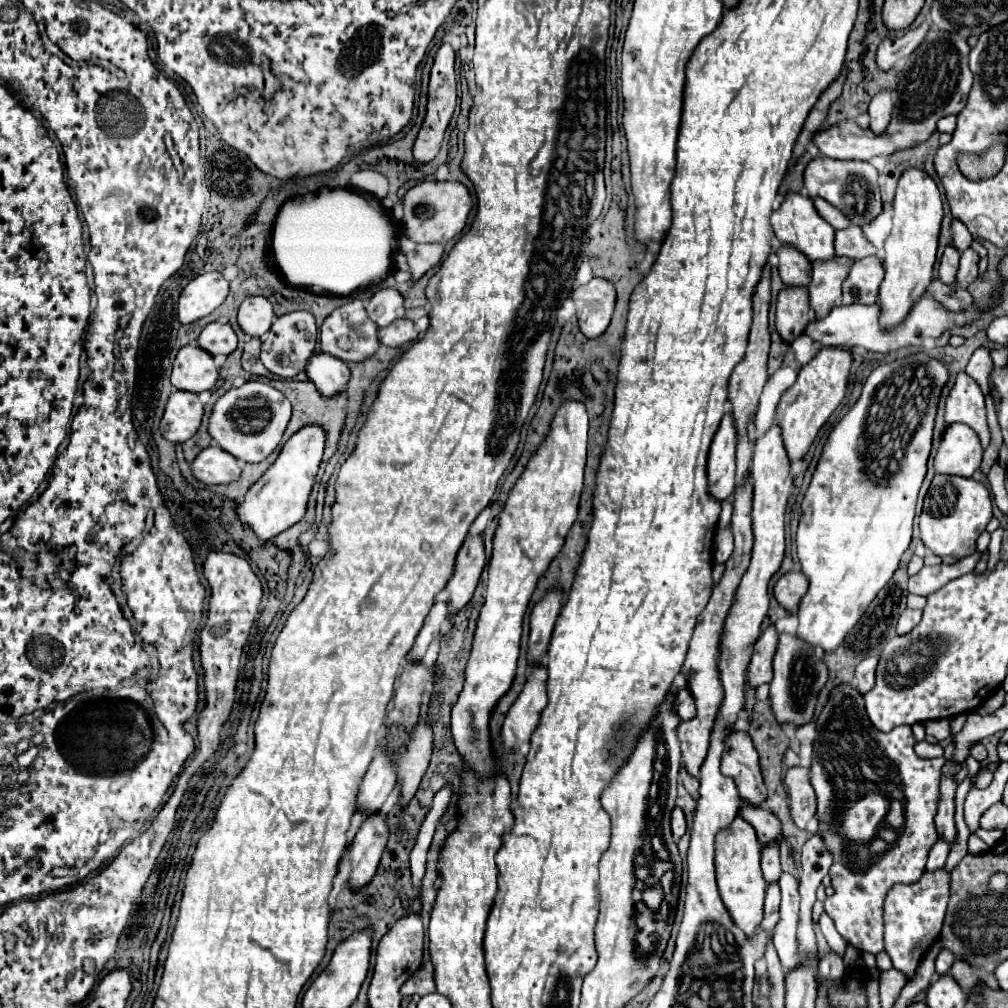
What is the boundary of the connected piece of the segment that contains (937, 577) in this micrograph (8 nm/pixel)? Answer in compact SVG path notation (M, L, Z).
M976 551L974 555L968 555L968 557L960 559L960 561L956 561L954 565L944 565L944 563L934 565L934 567L924 565L916 575L910 577L908 591L914 593L914 595L928 597L934 591L938 591L940 587L944 587L948 581L952 581L956 577L962 577L966 573L972 573L980 559L982 559L982 551Z

